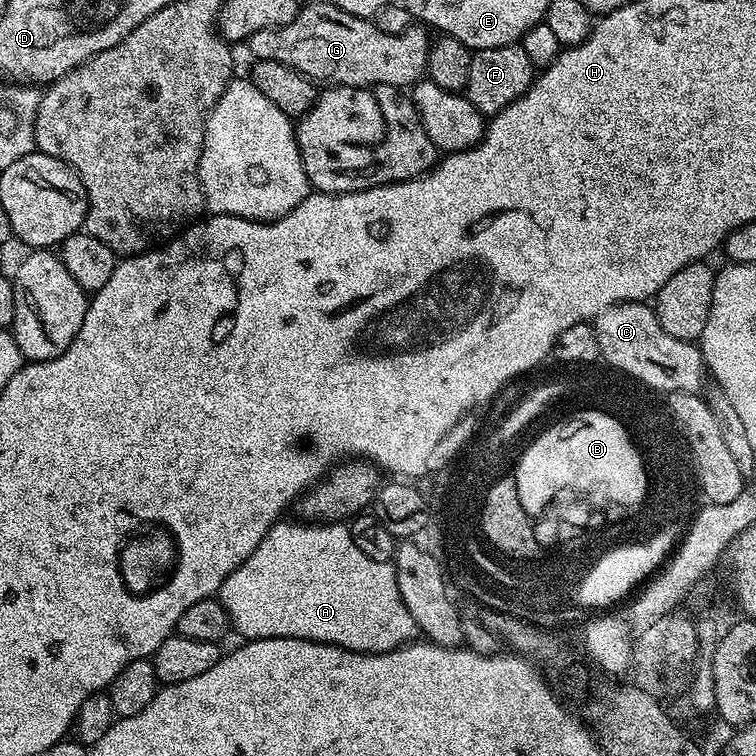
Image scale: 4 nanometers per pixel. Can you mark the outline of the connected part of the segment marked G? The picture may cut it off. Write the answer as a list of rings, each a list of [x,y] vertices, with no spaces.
[[[331,2],[305,3],[294,22],[281,28],[258,30],[258,34],[248,39],[246,48],[252,51],[253,61],[282,62],[282,66],[290,66],[324,86],[372,88],[376,84],[389,84],[404,90],[427,73],[430,47],[427,34],[420,26],[399,34],[386,34],[371,19],[346,14],[346,10]]]

